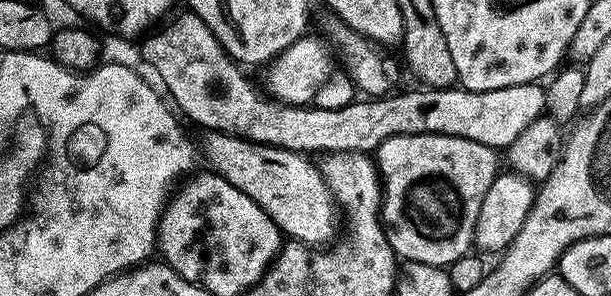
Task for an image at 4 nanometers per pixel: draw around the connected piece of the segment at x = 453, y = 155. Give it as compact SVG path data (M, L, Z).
M435 133L398 134L385 139L377 150L377 164L383 183L381 216L383 230L387 233L396 258L449 267L457 259L472 252L477 215L481 215L485 191L489 191L493 179L500 172L499 161L501 165L500 154L494 148L469 138Z

